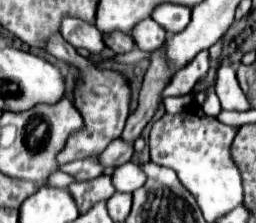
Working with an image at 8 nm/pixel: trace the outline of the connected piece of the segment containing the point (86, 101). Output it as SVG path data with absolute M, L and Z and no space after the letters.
M56 33L50 41L48 41L48 51L56 57L62 59L74 67L78 67L80 71L80 79L76 81L76 89L74 89L74 105L80 111L82 119L84 119L84 127L80 131L74 131L66 145L62 147L62 151L56 155L58 165L76 161L76 159L84 159L84 157L94 157L100 151L104 151L108 147L108 143L112 139L116 139L120 135L120 131L124 129L124 123L130 115L130 83L128 79L112 69L98 69L90 59L84 59L76 53L76 49L62 39L60 33Z

